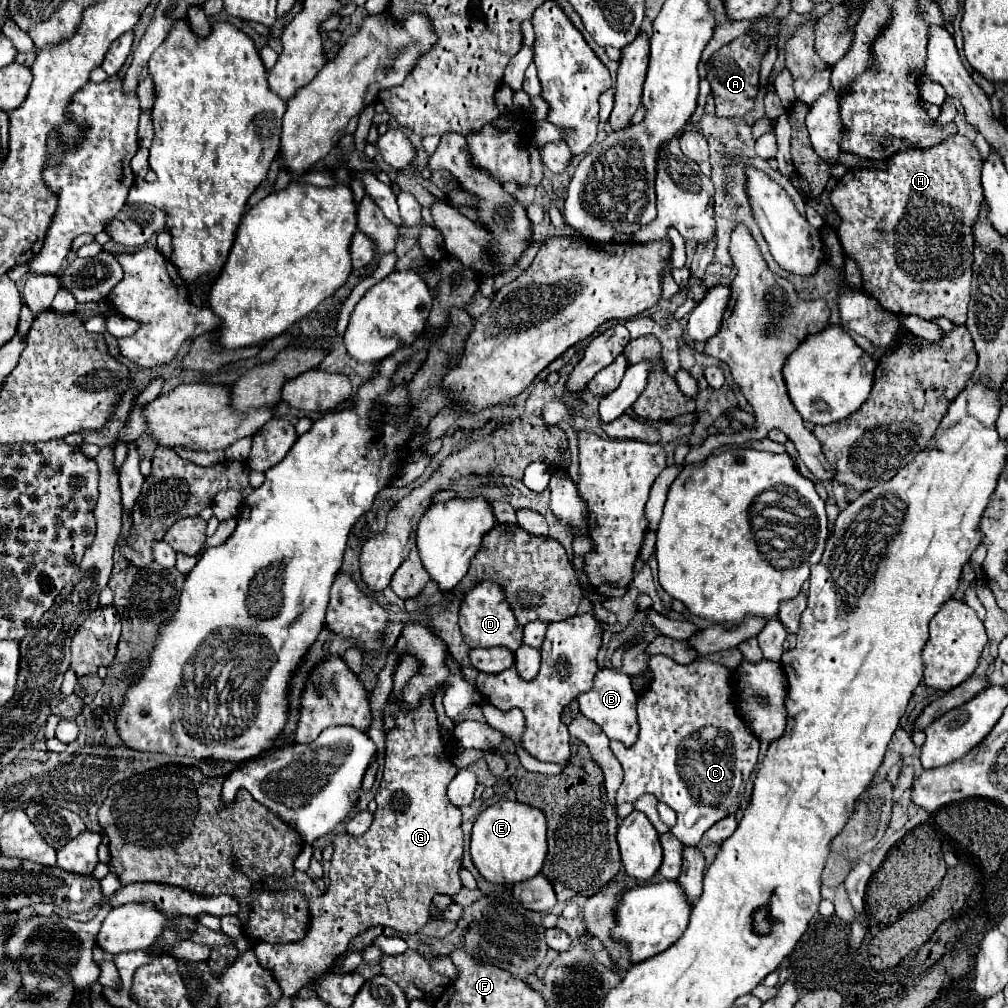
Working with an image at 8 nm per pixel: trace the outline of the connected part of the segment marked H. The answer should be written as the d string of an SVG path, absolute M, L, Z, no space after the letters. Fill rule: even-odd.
M952 135L938 143L936 147L906 147L904 151L898 151L892 155L888 169L870 169L870 167L860 167L860 169L848 169L848 173L838 181L838 185L830 193L830 201L840 215L842 223L838 227L838 237L840 243L846 251L846 255L852 255L860 269L862 269L862 287L872 293L880 305L884 305L888 311L894 315L918 315L922 319L934 319L934 317L946 317L954 325L964 325L966 323L966 311L968 311L968 301L970 301L970 277L972 277L972 263L970 263L970 253L974 247L972 235L972 223L976 221L976 211L980 209L980 203L984 199L982 195L982 183L980 183L980 169L982 169L982 157L972 145L962 135Z

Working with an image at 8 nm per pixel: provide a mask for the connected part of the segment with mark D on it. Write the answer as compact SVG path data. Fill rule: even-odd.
M480 583L468 591L468 595L464 595L460 605L460 631L472 649L502 645L516 651L522 645L522 627L516 623L504 593L500 587L496 587L496 583Z

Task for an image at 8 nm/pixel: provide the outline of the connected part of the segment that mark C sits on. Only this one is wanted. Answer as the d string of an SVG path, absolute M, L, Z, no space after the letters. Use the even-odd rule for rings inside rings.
M654 655L648 661L654 679L650 689L638 699L638 741L632 747L626 747L620 741L610 741L612 753L622 763L624 781L616 793L616 805L634 803L640 795L652 793L658 801L664 801L678 815L676 825L670 829L684 845L696 847L702 835L720 819L736 815L744 787L758 763L758 739L744 727L744 721L734 709L734 685L732 671L726 667L696 659L688 665L680 665L666 655ZM714 739L724 739L724 749L714 745Z

